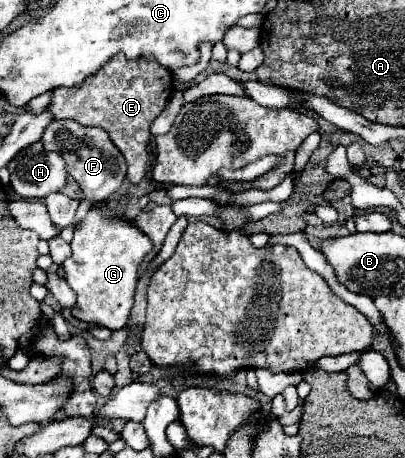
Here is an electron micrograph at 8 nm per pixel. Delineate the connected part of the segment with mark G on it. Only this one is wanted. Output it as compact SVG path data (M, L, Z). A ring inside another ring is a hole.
M91 208L75 228L71 248L73 254L63 262L63 272L67 284L77 294L73 316L85 322L99 322L109 330L123 328L133 308L139 266L153 248L149 236L145 236L133 220L109 214L105 208Z

